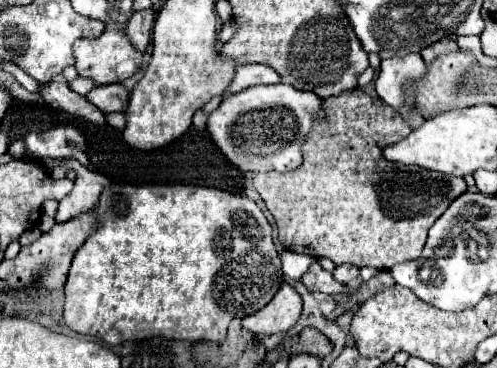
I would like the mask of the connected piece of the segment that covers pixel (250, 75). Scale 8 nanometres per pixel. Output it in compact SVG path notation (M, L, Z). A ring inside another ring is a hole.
M247 64L247 66L237 68L225 96L237 94L237 92L251 88L255 84L259 86L259 84L277 84L277 82L279 82L279 74L273 68L269 68L265 64Z

